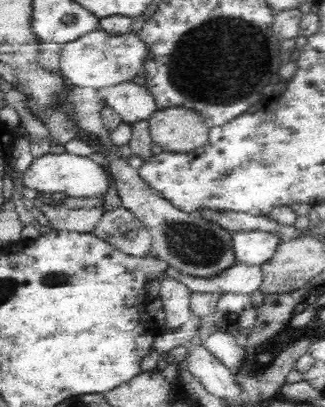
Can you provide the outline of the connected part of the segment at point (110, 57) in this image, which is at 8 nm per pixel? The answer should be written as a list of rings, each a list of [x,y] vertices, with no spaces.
[[[95,27],[88,30],[80,38],[66,42],[60,50],[60,70],[58,71],[66,82],[82,88],[97,88],[106,90],[120,82],[128,82],[140,75],[142,62],[148,57],[146,43],[137,33],[132,31],[123,35],[111,35],[104,29]]]

